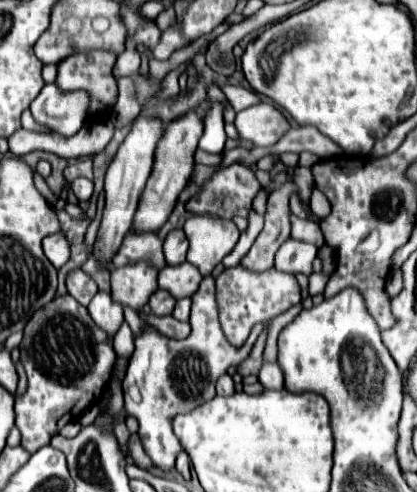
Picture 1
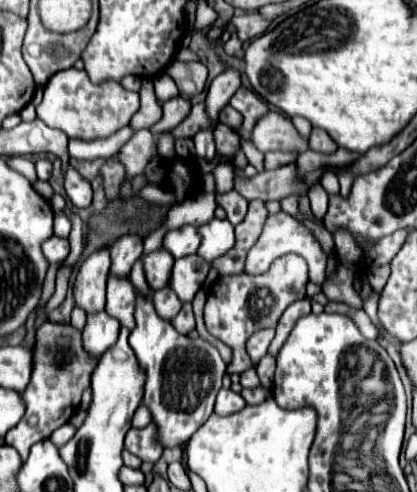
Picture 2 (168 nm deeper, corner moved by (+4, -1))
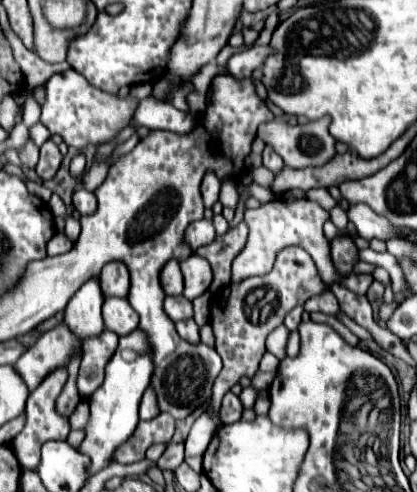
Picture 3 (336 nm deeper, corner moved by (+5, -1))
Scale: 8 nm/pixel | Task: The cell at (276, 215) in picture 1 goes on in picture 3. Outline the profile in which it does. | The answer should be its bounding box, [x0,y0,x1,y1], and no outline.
[195,222,247,292]

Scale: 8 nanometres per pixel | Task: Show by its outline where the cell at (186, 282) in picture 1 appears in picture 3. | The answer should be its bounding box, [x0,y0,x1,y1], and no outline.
[181,254,211,300]

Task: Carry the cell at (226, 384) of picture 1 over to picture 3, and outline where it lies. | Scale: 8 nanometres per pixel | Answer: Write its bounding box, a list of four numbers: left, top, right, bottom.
[221,392,243,424]

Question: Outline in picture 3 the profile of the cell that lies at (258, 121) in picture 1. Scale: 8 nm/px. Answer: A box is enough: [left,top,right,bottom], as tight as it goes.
[257,116,335,168]

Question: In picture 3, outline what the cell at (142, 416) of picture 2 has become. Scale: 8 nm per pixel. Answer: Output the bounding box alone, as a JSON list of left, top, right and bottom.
[139,388,161,420]

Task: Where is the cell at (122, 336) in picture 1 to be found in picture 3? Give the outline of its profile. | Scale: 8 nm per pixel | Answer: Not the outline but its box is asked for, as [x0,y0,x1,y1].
[79,328,153,476]

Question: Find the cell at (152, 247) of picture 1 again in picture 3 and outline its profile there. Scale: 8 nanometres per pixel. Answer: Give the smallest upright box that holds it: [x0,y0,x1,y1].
[161,260,183,296]

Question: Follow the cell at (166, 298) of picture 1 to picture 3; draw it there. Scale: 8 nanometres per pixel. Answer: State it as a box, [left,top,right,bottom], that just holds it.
[165,296,193,322]

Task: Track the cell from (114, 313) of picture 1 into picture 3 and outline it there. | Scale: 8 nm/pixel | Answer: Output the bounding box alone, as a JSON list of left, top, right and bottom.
[77,330,119,398]

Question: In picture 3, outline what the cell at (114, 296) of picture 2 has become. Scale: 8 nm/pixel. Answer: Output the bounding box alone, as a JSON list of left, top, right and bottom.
[103,298,139,336]

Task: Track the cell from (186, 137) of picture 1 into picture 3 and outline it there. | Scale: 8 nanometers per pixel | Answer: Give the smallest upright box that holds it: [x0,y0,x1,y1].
[99,262,129,298]

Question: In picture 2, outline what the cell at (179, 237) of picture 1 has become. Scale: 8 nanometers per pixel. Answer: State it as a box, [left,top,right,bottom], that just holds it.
[162,226,200,258]

